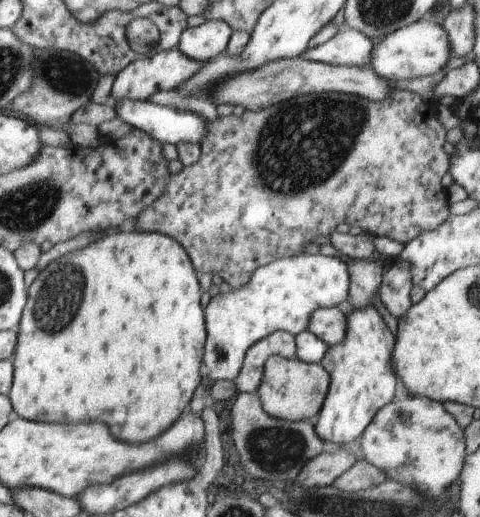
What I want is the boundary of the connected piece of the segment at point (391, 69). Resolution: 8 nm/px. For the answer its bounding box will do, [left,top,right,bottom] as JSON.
[369,17,452,81]

